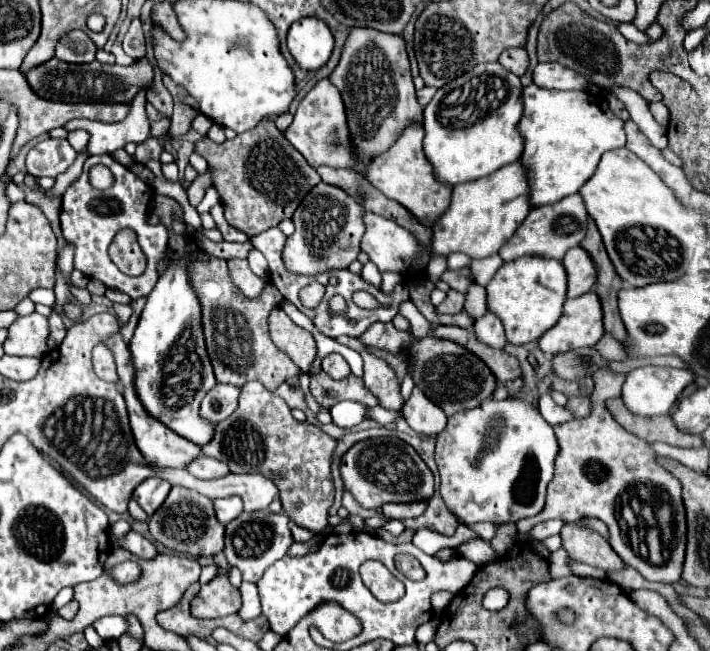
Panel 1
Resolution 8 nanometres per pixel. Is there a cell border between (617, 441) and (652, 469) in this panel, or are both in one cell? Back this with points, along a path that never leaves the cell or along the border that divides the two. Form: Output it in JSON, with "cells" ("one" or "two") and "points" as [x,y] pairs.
{"cells":"one","points":[[639,457]]}

